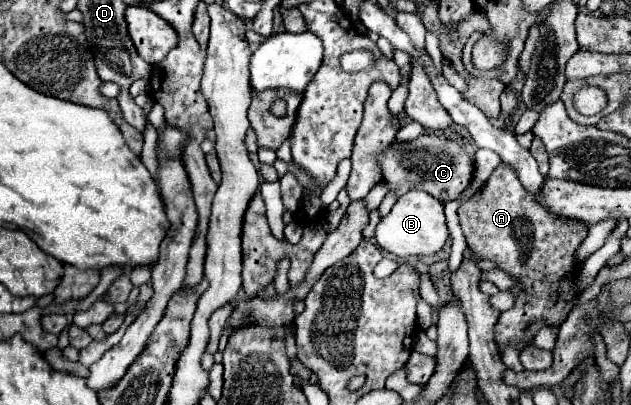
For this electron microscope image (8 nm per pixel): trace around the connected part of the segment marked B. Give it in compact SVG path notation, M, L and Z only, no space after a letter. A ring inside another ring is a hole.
M407 192L405 196L401 196L391 208L391 212L379 222L377 232L375 232L377 244L385 252L397 258L435 256L443 248L447 236L449 236L449 230L447 230L443 204L437 198L429 196L427 192Z

